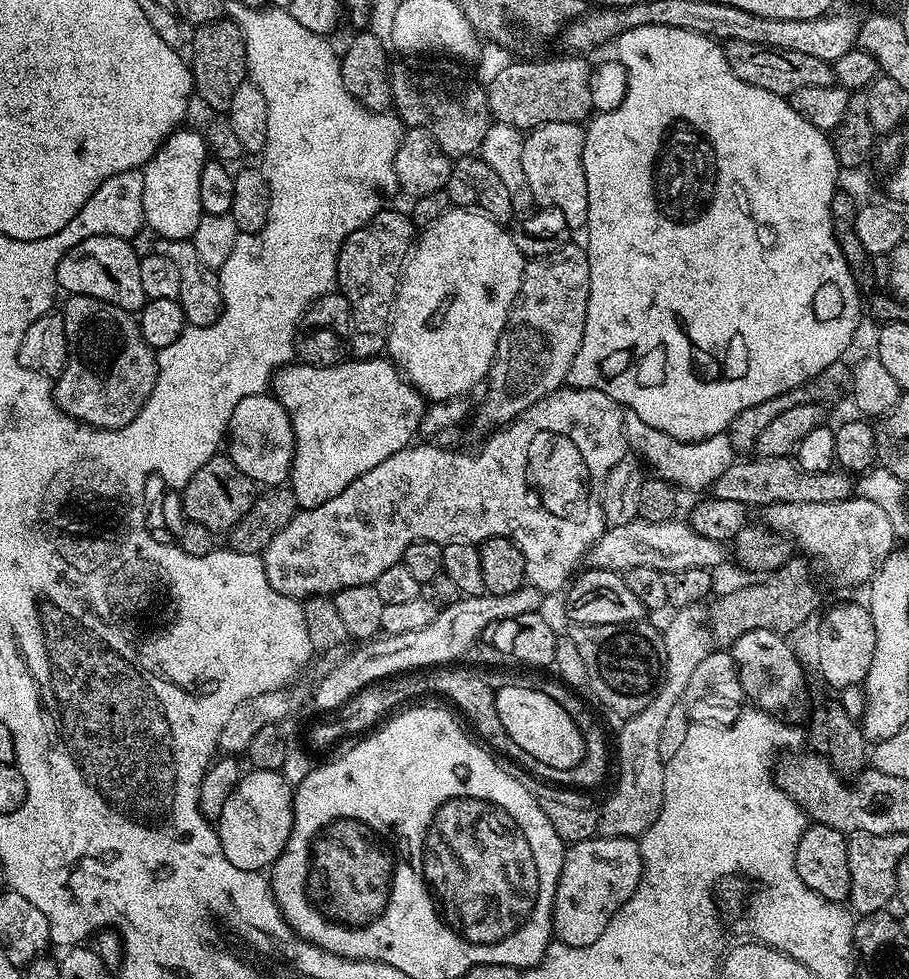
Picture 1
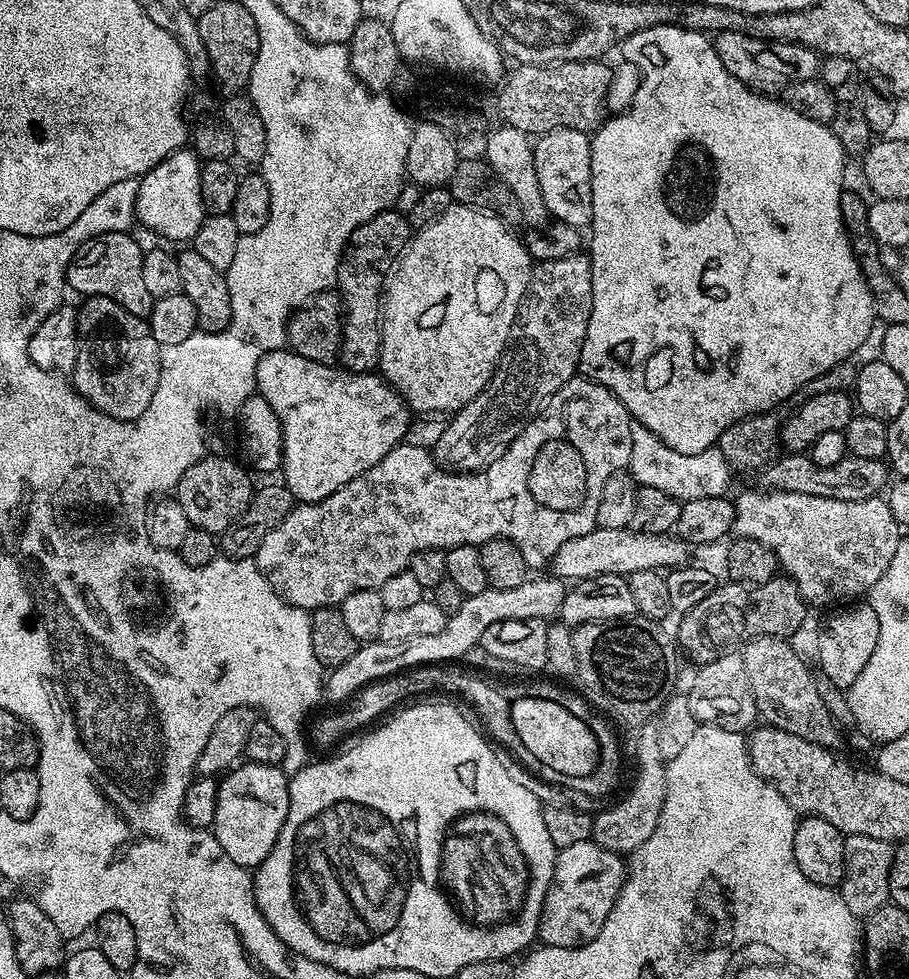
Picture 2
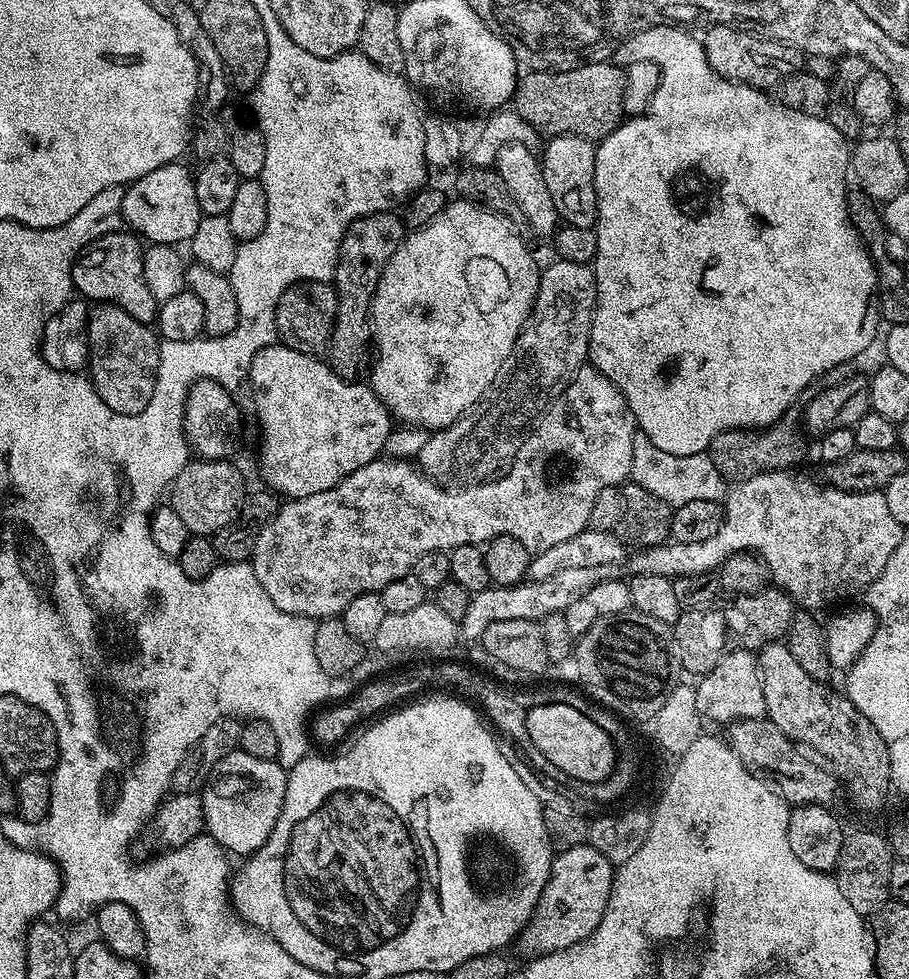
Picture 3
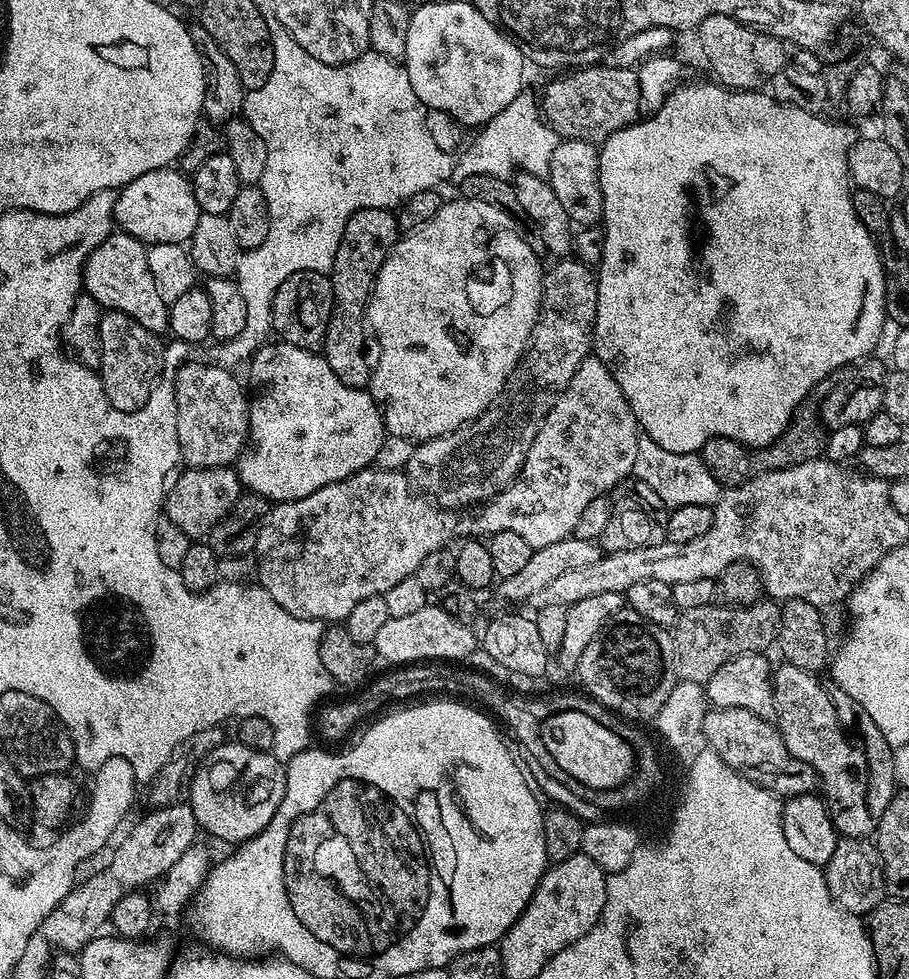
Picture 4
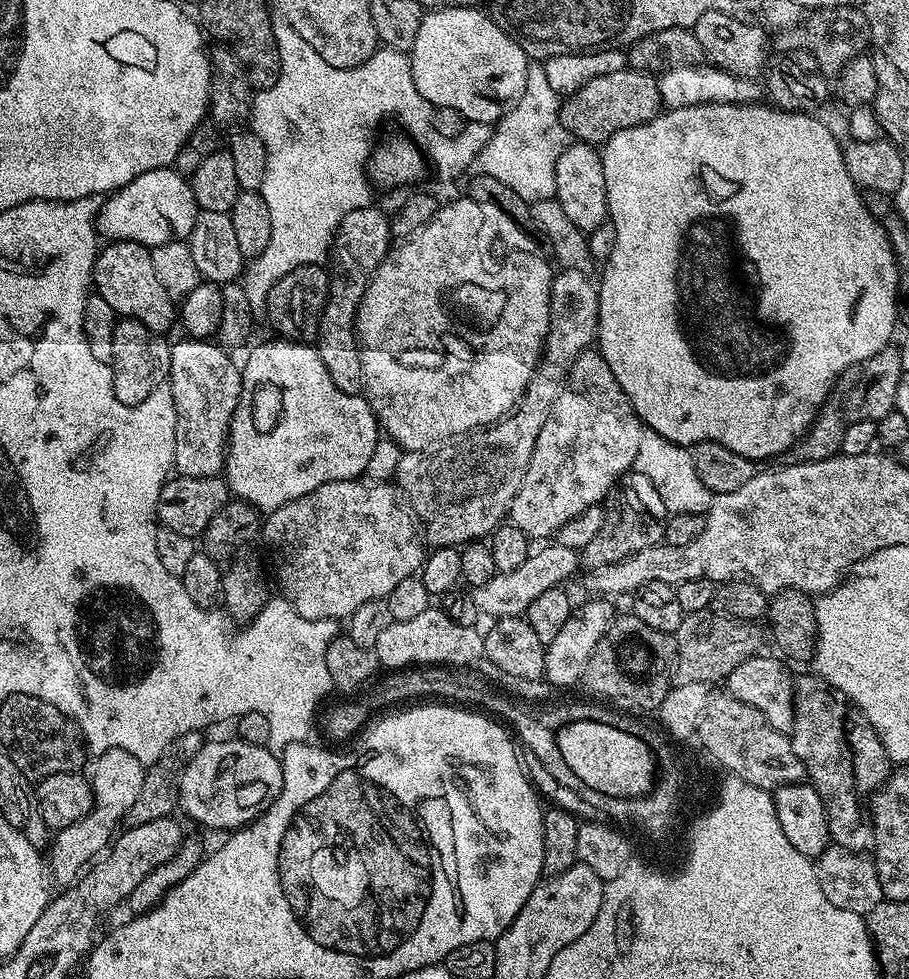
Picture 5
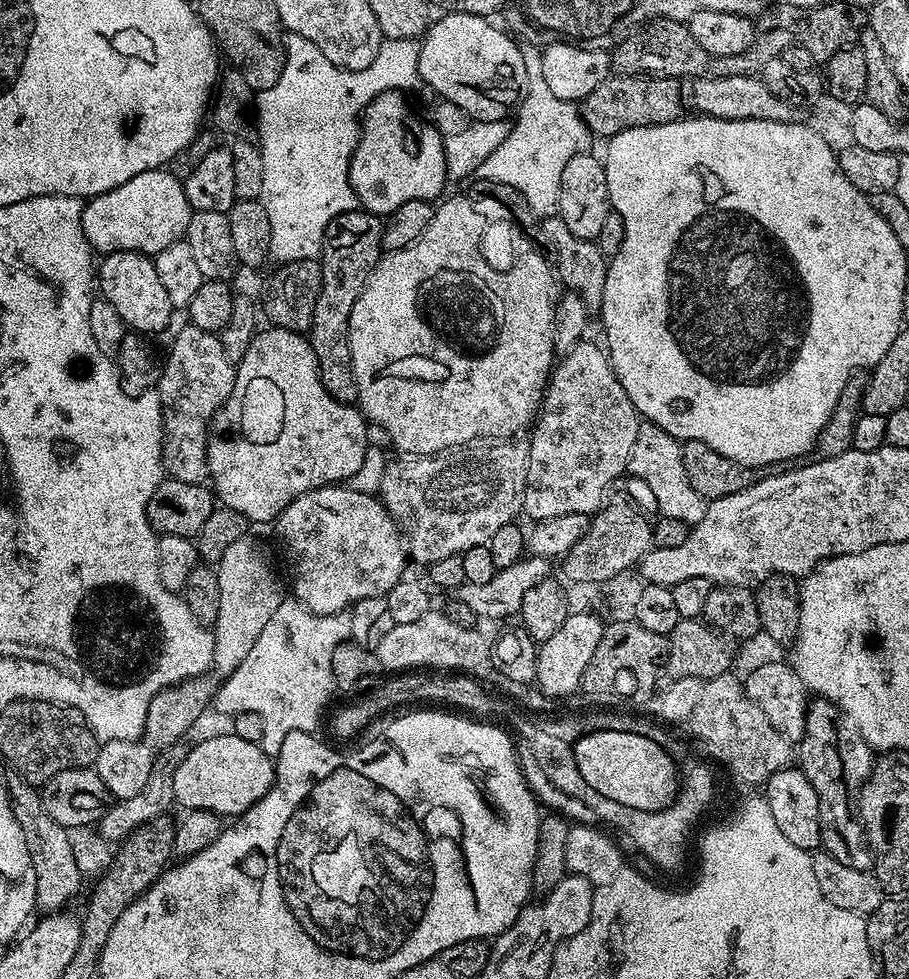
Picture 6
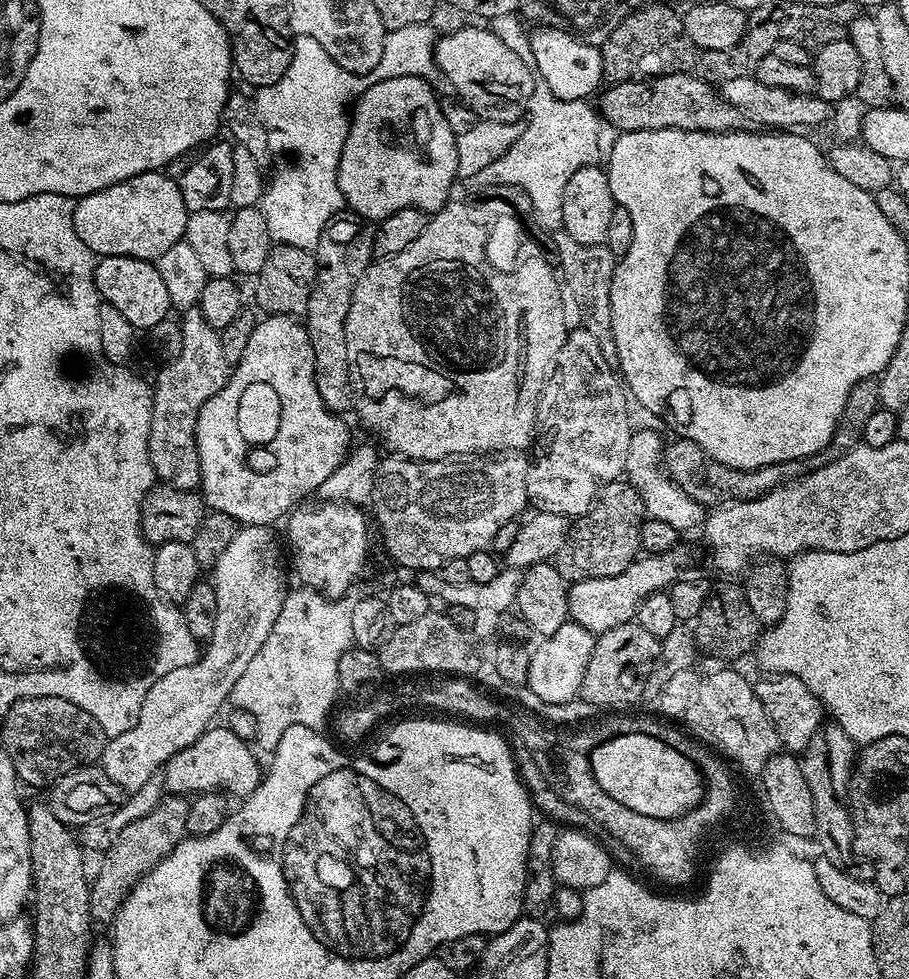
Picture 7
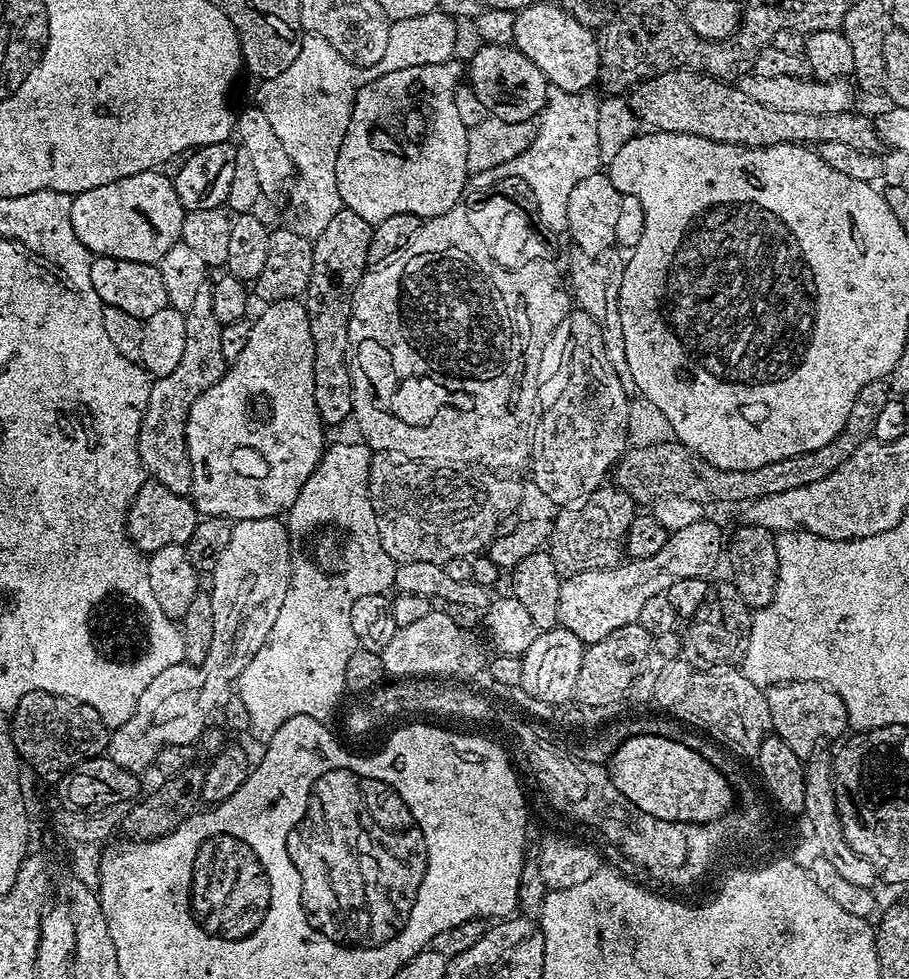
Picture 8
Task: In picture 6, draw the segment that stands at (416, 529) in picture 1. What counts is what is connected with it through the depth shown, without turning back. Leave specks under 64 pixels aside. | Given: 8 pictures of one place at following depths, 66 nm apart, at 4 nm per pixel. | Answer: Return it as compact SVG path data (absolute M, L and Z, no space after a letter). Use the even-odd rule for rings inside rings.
M584 338L567 349L559 357L546 385L544 399L531 429L532 436L528 440L530 462L522 512L525 517L529 516L529 521L558 518L558 514L597 513L612 483L629 471L630 454L638 438L642 417L636 411L634 402L630 402L626 390L622 390L622 382L618 382L607 351L597 344L591 344L588 338ZM350 486L315 488L294 498L294 502L276 517L274 527L284 547L284 556L292 567L295 599L319 616L333 616L335 612L351 609L362 598L385 597L398 581L405 579L404 563L410 560L406 541L379 495L359 492Z

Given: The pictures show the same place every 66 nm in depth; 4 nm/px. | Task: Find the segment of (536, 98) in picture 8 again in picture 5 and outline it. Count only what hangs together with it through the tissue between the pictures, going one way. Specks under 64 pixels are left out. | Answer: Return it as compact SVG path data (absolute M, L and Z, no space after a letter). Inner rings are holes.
M480 8L429 11L418 26L410 59L418 94L436 108L458 110L473 124L495 125L526 90L530 57Z

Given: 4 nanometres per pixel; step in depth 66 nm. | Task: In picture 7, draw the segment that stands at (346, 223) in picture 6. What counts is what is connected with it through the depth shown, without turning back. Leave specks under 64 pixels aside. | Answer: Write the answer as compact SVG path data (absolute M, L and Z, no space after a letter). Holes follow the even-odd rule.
M351 210L341 211L332 217L331 222L322 230L322 238L318 238L318 246L314 250L316 258L316 281L310 290L310 302L302 323L308 329L308 337L314 346L314 382L318 386L318 395L328 409L337 414L344 414L353 407L352 383L346 358L346 314L350 314L350 298L354 298L354 286L358 278L368 269L374 257L372 247L376 237L375 227Z

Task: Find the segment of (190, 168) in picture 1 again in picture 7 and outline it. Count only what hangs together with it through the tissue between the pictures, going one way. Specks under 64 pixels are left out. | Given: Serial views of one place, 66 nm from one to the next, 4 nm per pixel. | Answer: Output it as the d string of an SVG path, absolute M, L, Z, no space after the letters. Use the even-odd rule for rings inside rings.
M163 171L143 172L129 180L112 184L106 190L98 190L89 196L79 197L75 201L74 230L78 230L78 238L86 242L86 246L97 257L129 256L139 260L155 260L170 246L184 239L186 222L188 221L188 207L182 202L182 190L175 179L172 180Z

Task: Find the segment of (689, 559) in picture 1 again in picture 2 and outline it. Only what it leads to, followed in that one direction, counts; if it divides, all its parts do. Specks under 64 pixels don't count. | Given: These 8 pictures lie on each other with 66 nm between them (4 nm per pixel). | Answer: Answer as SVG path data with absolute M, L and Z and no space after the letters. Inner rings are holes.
M631 526L627 528L594 527L586 534L566 542L566 546L562 546L562 550L558 550L558 554L554 554L550 565L550 572L551 575L565 582L589 580L602 574L614 574L615 576L627 578L630 574L634 574L634 570L671 570L687 565L689 563L688 552L690 552L690 545L675 534L638 532Z

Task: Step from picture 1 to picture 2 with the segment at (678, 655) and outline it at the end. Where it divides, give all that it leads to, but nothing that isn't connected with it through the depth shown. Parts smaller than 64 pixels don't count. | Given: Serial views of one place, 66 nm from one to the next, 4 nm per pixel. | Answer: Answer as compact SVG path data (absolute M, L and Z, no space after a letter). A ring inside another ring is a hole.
M655 727L643 729L640 741L636 744L636 777L632 780L632 789L617 802L612 810L604 810L596 814L592 821L592 839L604 850L623 856L636 852L638 846L646 842L658 824L664 801L664 769L666 767L663 754L658 750L658 738Z

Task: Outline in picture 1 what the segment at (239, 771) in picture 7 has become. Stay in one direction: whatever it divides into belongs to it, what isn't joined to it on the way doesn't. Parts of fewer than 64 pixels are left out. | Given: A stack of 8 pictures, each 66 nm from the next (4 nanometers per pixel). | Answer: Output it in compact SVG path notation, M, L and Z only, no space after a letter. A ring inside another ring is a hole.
M248 770L241 775L238 786L234 786L230 798L226 798L222 814L216 818L216 829L222 842L223 853L238 870L260 872L271 867L280 856L293 826L293 791L293 785L288 784L280 772Z

